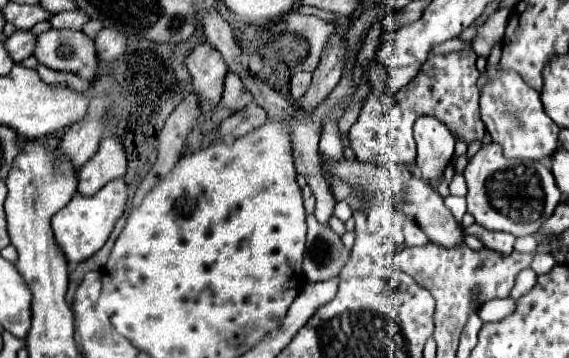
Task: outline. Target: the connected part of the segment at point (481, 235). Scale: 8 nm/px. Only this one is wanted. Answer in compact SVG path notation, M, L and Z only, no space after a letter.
M473 224L473 226L465 228L465 234L477 236L487 248L491 248L491 250L495 250L495 252L501 252L501 254L509 254L509 252L513 252L515 236L509 234L509 232L493 232L493 230L481 228L479 224Z

